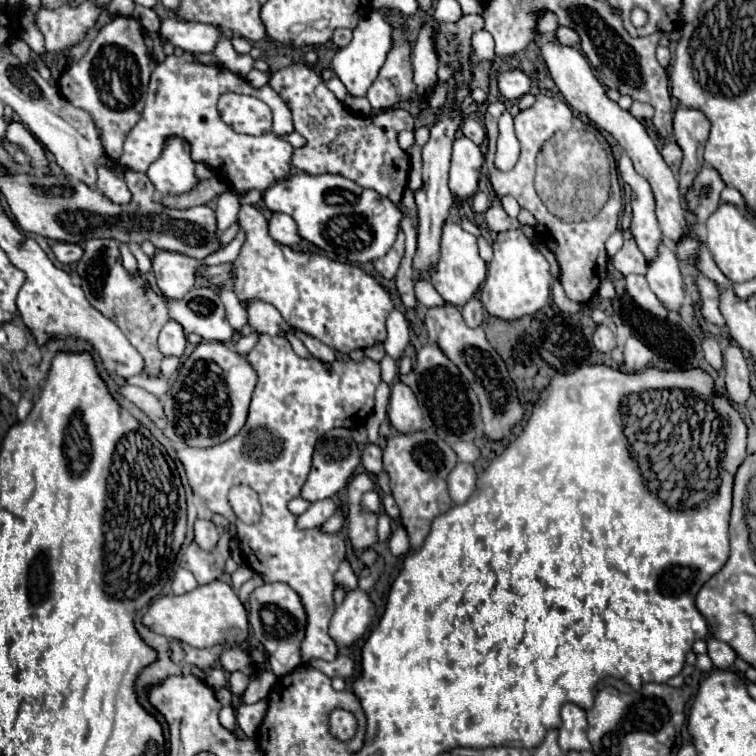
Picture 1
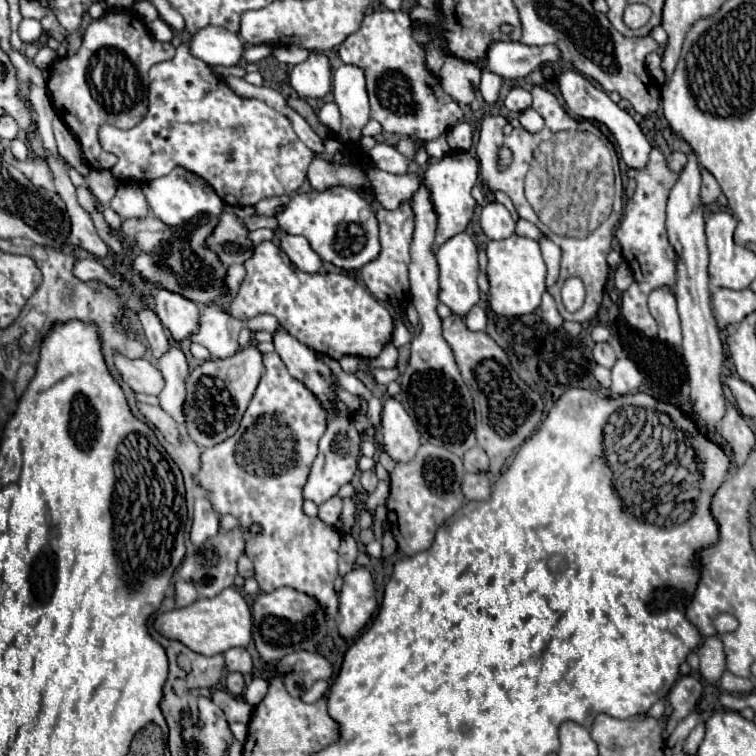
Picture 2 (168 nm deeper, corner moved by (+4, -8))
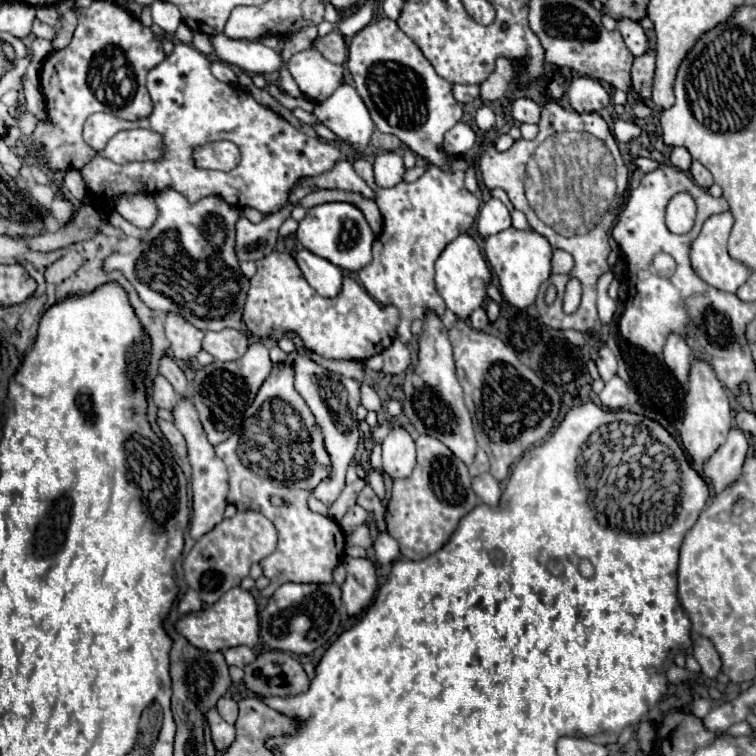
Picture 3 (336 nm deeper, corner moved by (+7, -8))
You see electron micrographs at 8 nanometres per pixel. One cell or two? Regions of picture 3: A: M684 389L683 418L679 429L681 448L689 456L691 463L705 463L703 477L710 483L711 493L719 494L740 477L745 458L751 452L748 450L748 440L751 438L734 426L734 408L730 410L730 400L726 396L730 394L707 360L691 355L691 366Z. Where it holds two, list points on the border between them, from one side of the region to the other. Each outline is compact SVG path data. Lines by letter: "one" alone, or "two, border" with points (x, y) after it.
A: two, border (733, 426), (728, 430), (723, 442), (709, 456), (706, 462)

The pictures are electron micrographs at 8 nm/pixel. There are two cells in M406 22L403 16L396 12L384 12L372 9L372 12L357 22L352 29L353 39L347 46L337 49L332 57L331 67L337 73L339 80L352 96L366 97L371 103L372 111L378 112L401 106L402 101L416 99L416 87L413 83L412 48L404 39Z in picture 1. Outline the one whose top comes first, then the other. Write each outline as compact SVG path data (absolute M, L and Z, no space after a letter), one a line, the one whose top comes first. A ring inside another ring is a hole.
M372 9L371 13L361 18L355 29L352 29L351 42L337 49L332 57L331 67L352 96L366 97L367 89L371 87L381 67L386 63L390 50L394 49L394 29L386 20L384 13L383 10Z
M385 12L384 15L386 20L393 26L395 45L394 49L390 50L387 61L381 67L375 81L371 83L371 87L366 92L366 99L371 103L373 112L398 107L401 106L402 101L416 99L416 87L413 83L412 48L408 41L404 39L406 22L403 16L396 14L396 12Z

